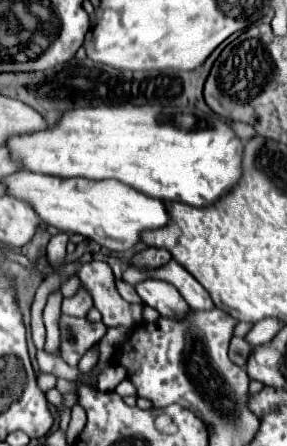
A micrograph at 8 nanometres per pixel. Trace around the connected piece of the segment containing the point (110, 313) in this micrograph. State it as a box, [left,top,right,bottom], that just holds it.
[77,259,143,329]

